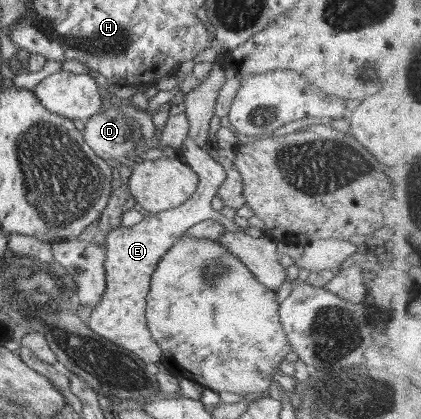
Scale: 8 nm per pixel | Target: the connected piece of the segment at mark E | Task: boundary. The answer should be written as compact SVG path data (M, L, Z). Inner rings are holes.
M220 60L213 62L211 73L205 81L192 92L182 94L186 105L186 116L191 125L189 135L185 138L183 160L198 175L198 184L193 195L179 207L167 211L157 212L152 216L144 217L139 223L132 226L120 226L108 231L105 238L106 290L100 302L92 309L91 318L87 323L89 329L115 345L135 353L146 364L155 364L162 357L159 345L153 340L146 321L146 297L150 290L152 273L159 260L175 245L175 242L189 227L196 223L213 219L224 226L225 231L245 232L255 238L263 235L263 230L248 226L243 228L219 211L211 208L211 201L219 186L225 181L225 169L207 150L206 142L214 131L212 124L216 118L216 99L224 82L224 69Z

